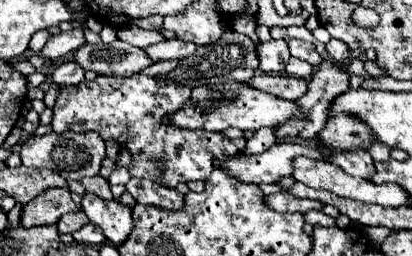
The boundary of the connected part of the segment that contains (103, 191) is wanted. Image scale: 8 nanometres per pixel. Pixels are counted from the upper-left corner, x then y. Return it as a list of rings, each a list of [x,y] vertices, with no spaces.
[[[94,176],[94,178],[82,178],[80,182],[82,182],[82,186],[86,188],[86,192],[92,192],[92,194],[96,194],[96,196],[100,196],[100,198],[108,200],[108,202],[112,202],[112,200],[114,200],[112,190],[110,190],[110,184],[108,184],[108,180],[106,180],[106,178]]]

